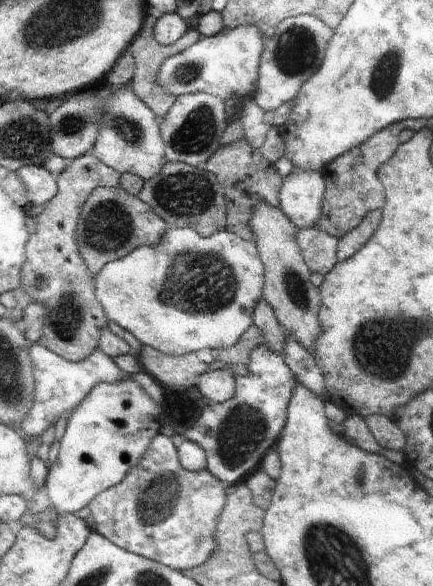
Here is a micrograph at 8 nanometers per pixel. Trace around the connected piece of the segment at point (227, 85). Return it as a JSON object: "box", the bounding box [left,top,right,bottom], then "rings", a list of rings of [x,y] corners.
{"box":[157,24,266,99],"rings":[[[247,24],[237,28],[226,28],[215,35],[202,37],[180,53],[167,58],[161,64],[157,82],[173,96],[189,93],[211,94],[217,98],[234,97],[249,99],[256,91],[260,56],[266,36],[261,32],[262,24]]]}

